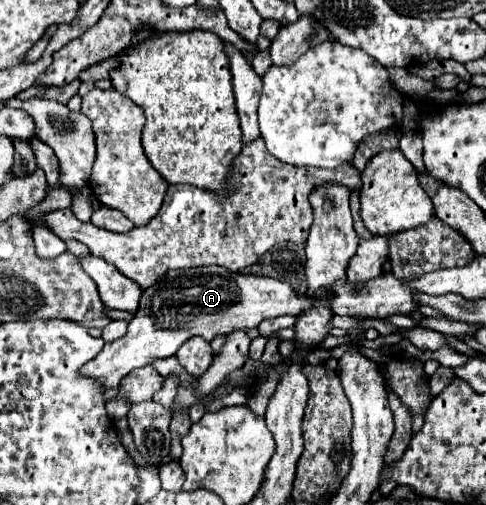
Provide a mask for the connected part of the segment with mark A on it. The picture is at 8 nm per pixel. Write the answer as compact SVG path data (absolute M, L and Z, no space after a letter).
M218 265L168 271L158 283L142 291L140 307L128 325L128 333L122 339L106 343L104 349L82 367L82 375L98 379L104 389L116 389L120 379L132 369L174 355L178 347L194 335L212 341L216 335L258 327L260 321L268 317L298 315L308 307L310 301L304 295L296 295L288 283L278 279L232 273Z

